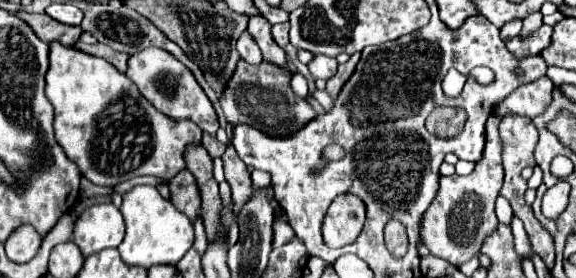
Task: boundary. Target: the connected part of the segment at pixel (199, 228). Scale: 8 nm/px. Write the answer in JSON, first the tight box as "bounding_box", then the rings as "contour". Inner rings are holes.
{"bounding_box":[193,216,208,256],"contour":[[[197,216],[197,220],[195,220],[193,226],[195,233],[193,248],[195,248],[202,256],[207,250],[208,242],[201,216]]]}

